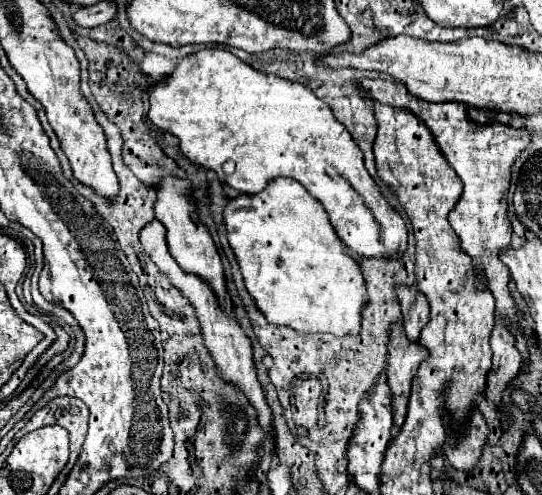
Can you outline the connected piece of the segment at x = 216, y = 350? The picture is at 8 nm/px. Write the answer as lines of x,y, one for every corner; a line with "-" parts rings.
153,220
151,224
147,224
141,234
141,244
145,248
145,252
149,254
149,258
159,266
159,270
169,278
169,282
189,300
189,304
193,306
195,310
195,316
201,324
201,334
203,334
203,342
205,342
205,348
209,350
213,362
215,362
215,368
217,368
217,374
219,378
223,378
227,384
233,384
235,388
239,388
249,404
255,408
257,412
257,422
259,422
259,428
265,432
265,436
271,436
273,432
273,414
271,414
271,408
265,400
265,394
263,394
263,388
257,380
257,374
255,374
255,364
253,364
253,350
251,350
251,340
249,336
241,330
241,326
237,324
235,318
229,318
217,304
217,298
213,296
213,292
209,292
209,286
199,280
197,276
193,274
187,274
183,272
177,262
171,258
169,250
167,250
167,242
165,242
165,228
161,222

